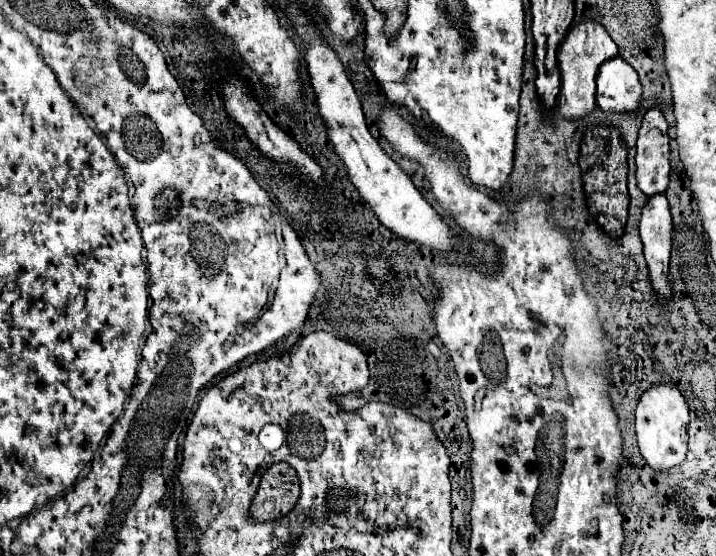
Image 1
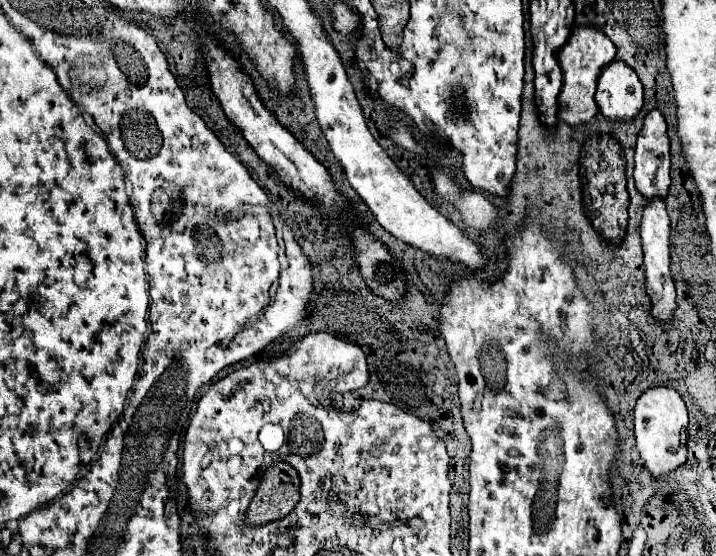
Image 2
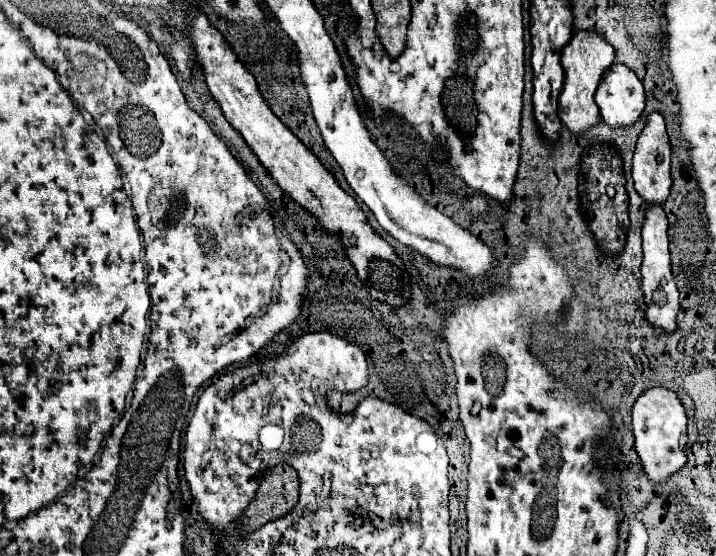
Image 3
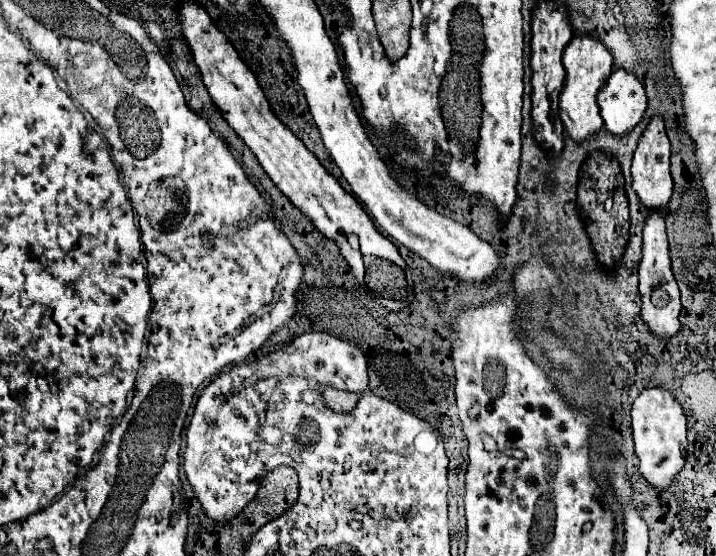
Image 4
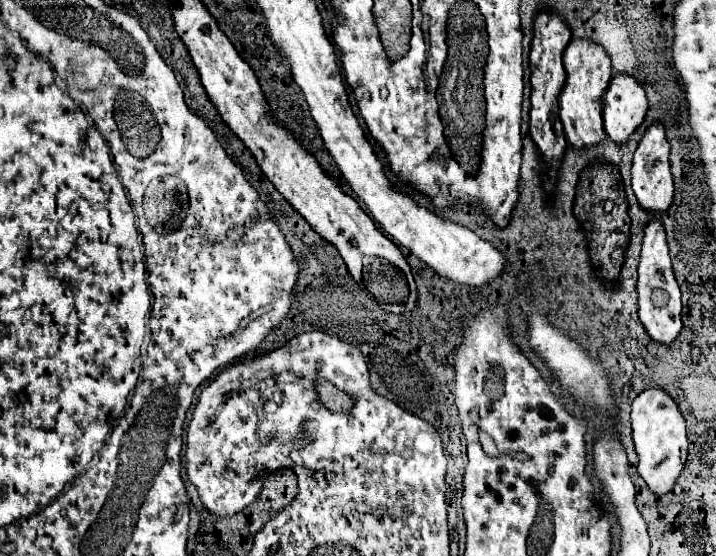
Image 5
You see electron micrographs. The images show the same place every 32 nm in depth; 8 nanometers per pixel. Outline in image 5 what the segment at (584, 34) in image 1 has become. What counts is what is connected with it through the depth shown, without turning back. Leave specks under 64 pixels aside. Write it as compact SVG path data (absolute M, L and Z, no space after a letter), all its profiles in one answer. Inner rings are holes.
M574 38L564 52L564 68L566 68L566 84L560 94L560 120L564 124L564 132L568 142L574 148L582 146L592 146L598 144L606 134L602 126L602 106L600 106L600 96L608 88L608 82L612 78L612 68L610 68L610 56L606 50L588 40L588 38Z

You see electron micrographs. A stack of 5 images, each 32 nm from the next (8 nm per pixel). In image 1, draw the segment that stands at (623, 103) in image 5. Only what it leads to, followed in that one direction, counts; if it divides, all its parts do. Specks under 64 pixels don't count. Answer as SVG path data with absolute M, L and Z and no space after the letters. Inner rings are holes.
M620 56L606 60L596 76L596 104L608 112L632 112L642 96L634 68Z

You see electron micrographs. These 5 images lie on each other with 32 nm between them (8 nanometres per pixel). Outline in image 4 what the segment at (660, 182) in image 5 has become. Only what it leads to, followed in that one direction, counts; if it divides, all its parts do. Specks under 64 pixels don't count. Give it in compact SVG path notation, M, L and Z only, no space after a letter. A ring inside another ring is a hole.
M652 116L646 126L642 138L638 140L638 148L634 152L632 162L632 188L640 196L646 208L664 208L672 196L672 176L670 176L670 140L664 130L664 120L660 116Z

